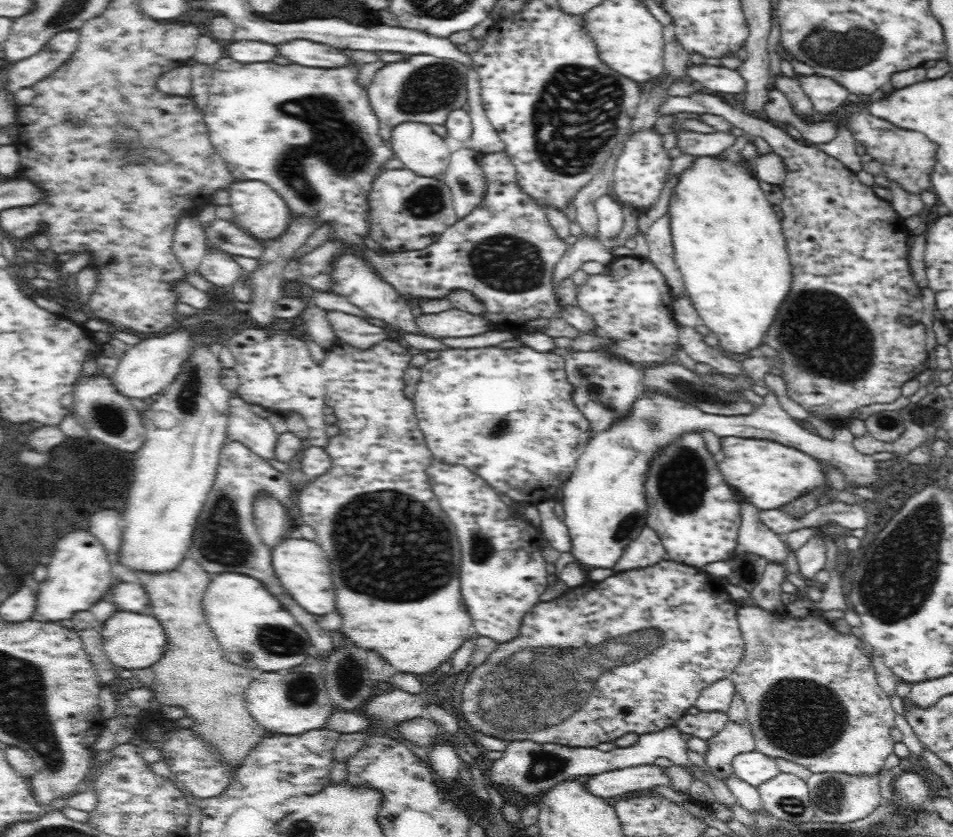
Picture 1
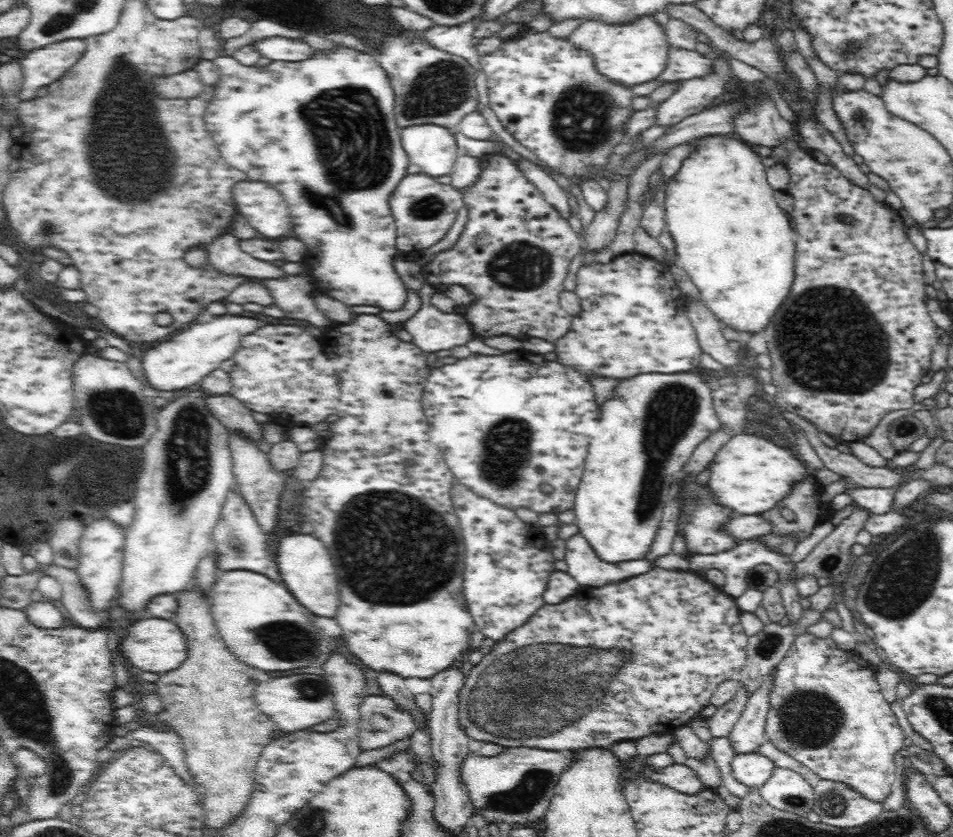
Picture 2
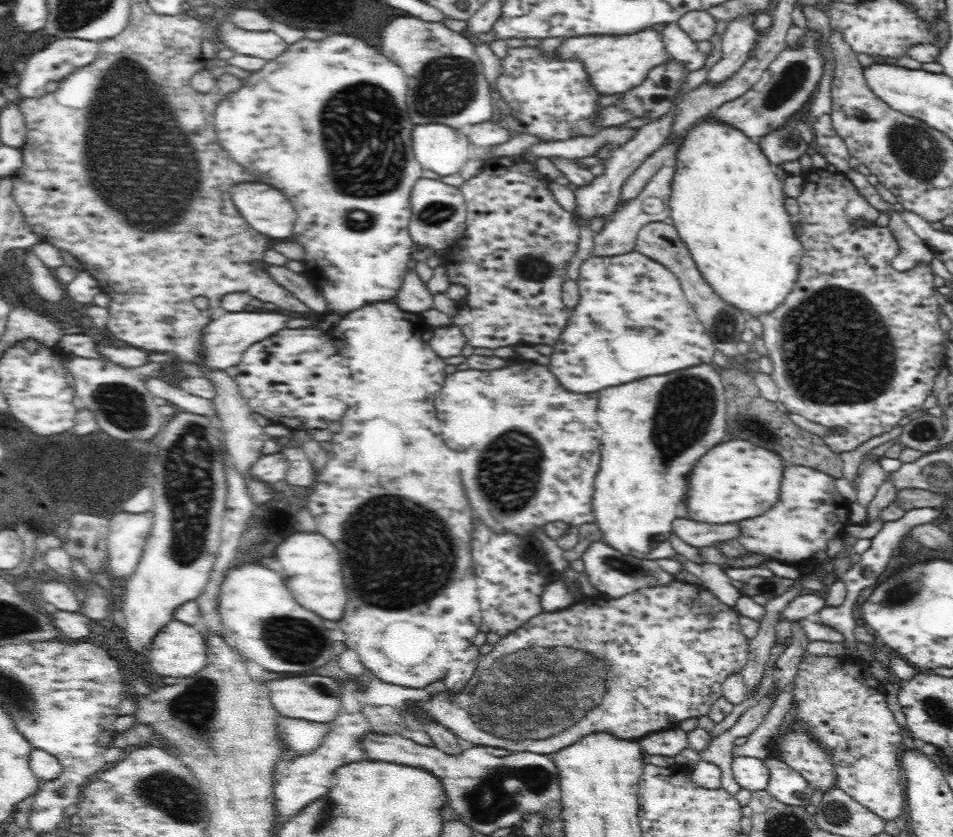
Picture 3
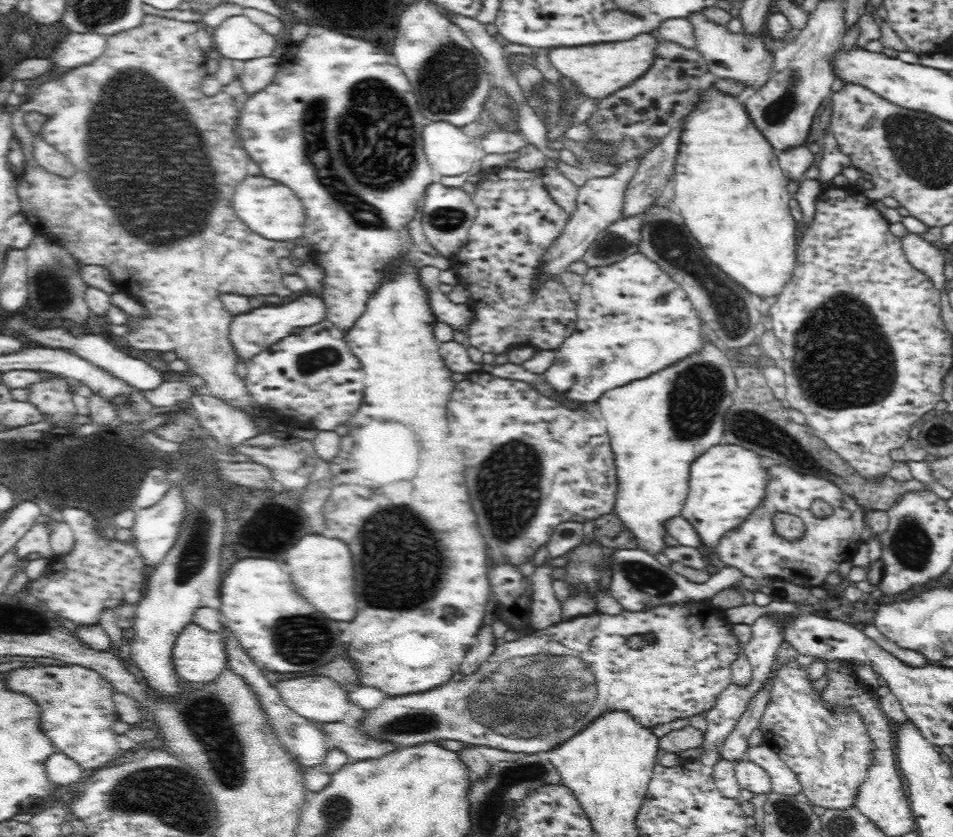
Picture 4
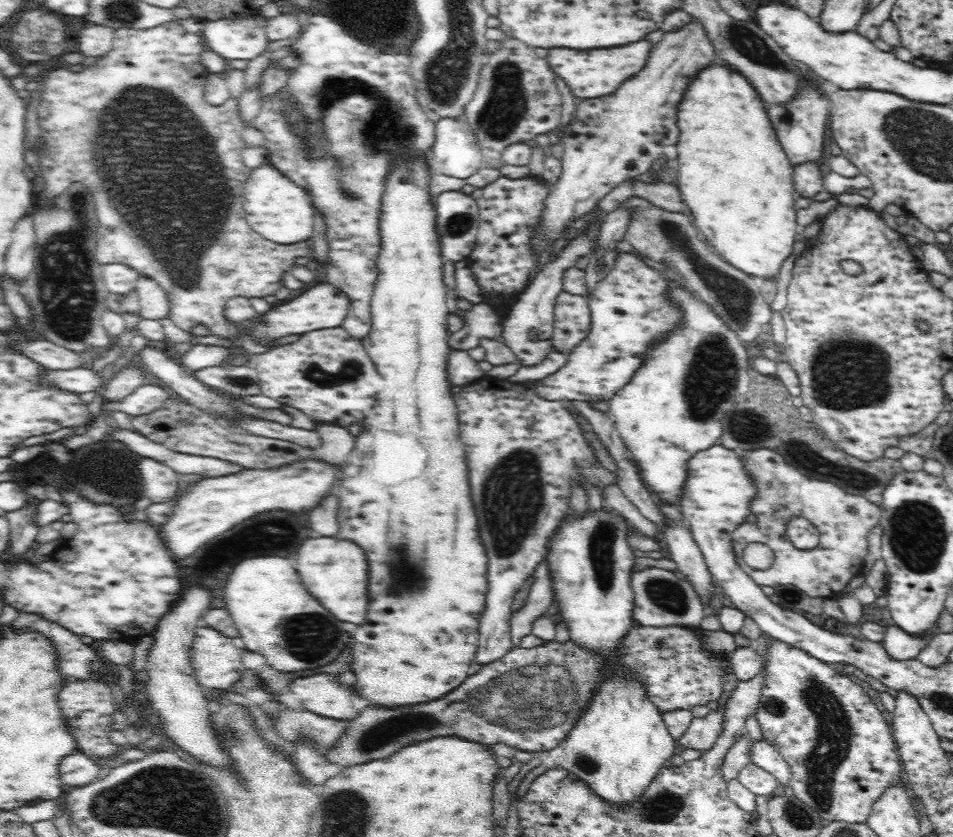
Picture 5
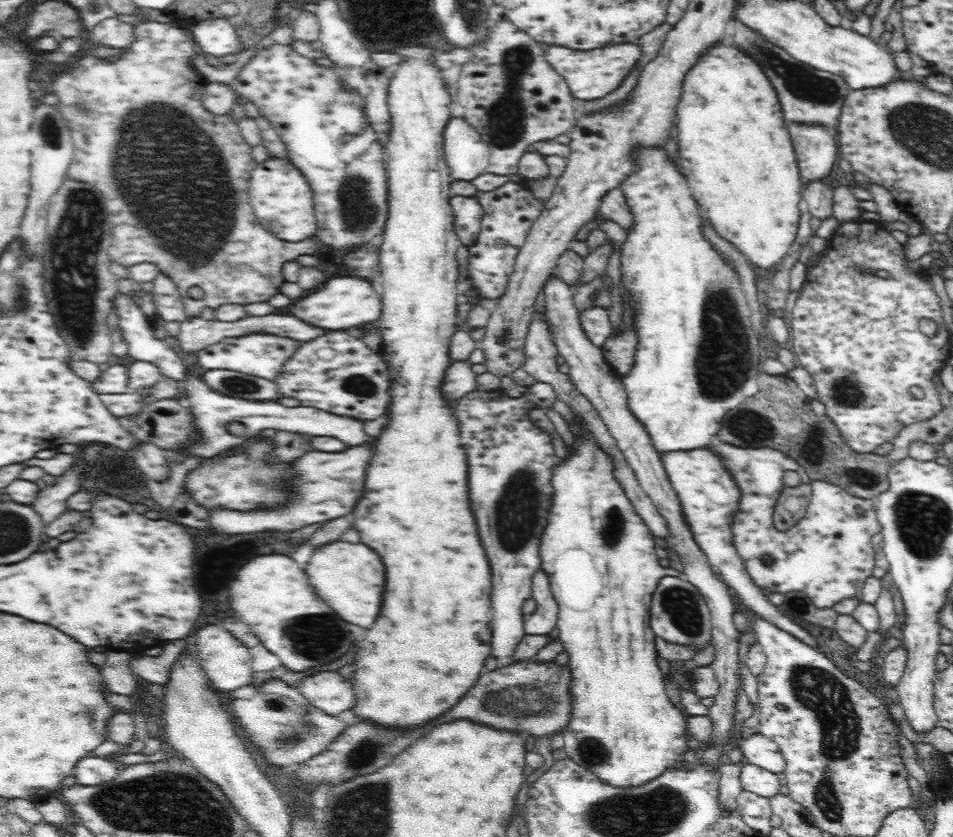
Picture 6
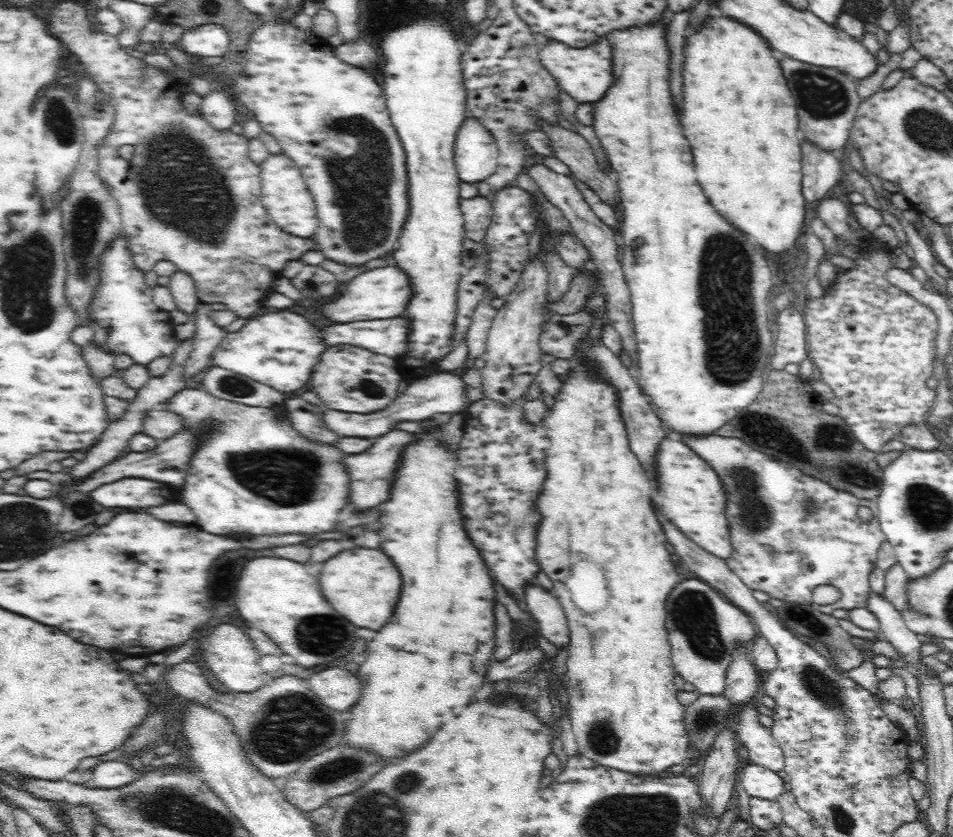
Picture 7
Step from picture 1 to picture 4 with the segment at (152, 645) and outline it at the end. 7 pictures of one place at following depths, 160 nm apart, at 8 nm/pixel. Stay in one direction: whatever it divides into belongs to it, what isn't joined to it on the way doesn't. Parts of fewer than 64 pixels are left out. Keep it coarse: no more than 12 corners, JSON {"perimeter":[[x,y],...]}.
{"perimeter":[[194,622],[178,636],[180,679],[210,684],[228,669],[226,638]]}

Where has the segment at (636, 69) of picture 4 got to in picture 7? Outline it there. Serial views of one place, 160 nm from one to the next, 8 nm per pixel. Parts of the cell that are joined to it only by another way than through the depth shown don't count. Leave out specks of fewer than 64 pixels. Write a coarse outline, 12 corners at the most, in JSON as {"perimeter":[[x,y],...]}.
{"perimeter":[[550,38],[540,64],[580,103],[614,84],[612,48],[568,48]]}

